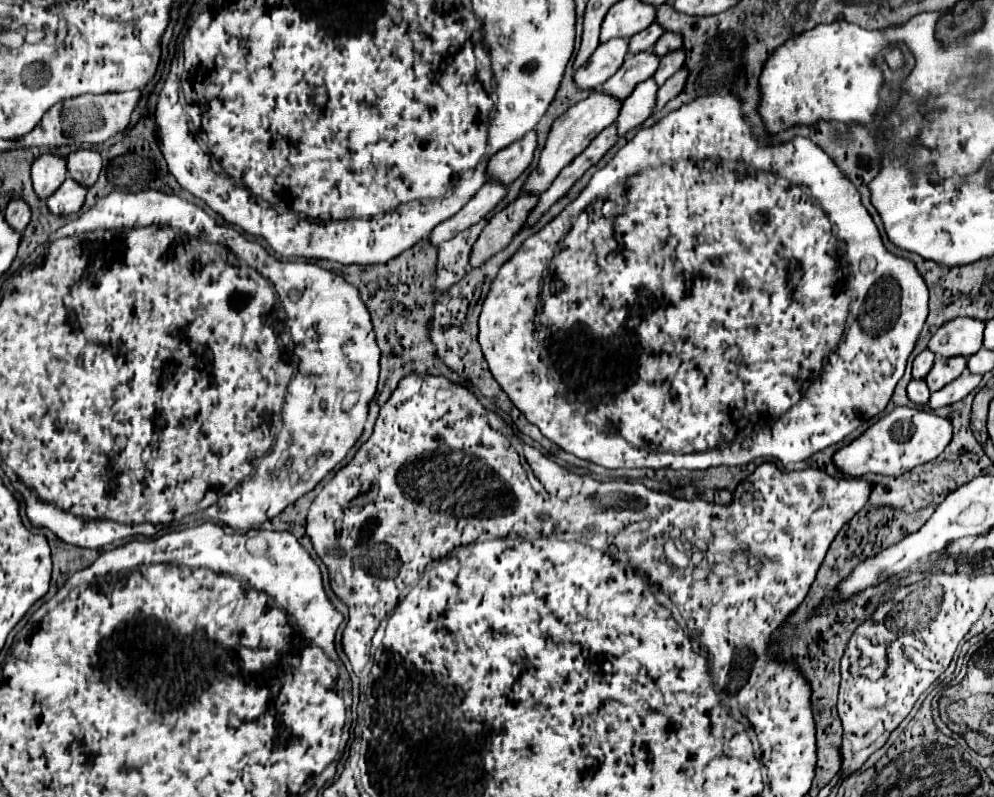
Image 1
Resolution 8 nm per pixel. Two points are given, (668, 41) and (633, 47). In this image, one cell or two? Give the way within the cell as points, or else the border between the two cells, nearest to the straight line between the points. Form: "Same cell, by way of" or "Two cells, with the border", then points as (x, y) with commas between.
Two cells, with the border (651, 49), (665, 31)

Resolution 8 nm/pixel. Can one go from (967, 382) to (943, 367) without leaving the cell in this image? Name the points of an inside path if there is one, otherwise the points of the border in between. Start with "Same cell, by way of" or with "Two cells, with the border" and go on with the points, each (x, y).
Two cells, with the border (931, 393), (944, 388), (946, 384), (956, 380), (967, 369)

